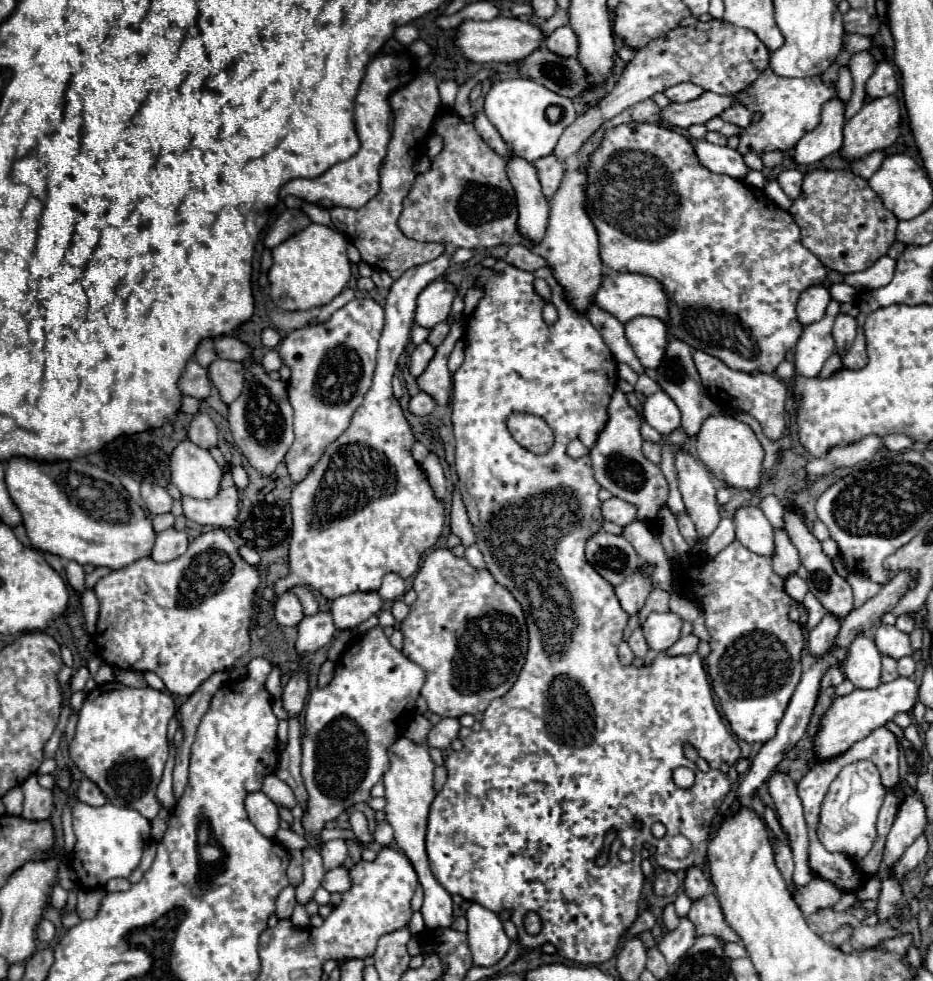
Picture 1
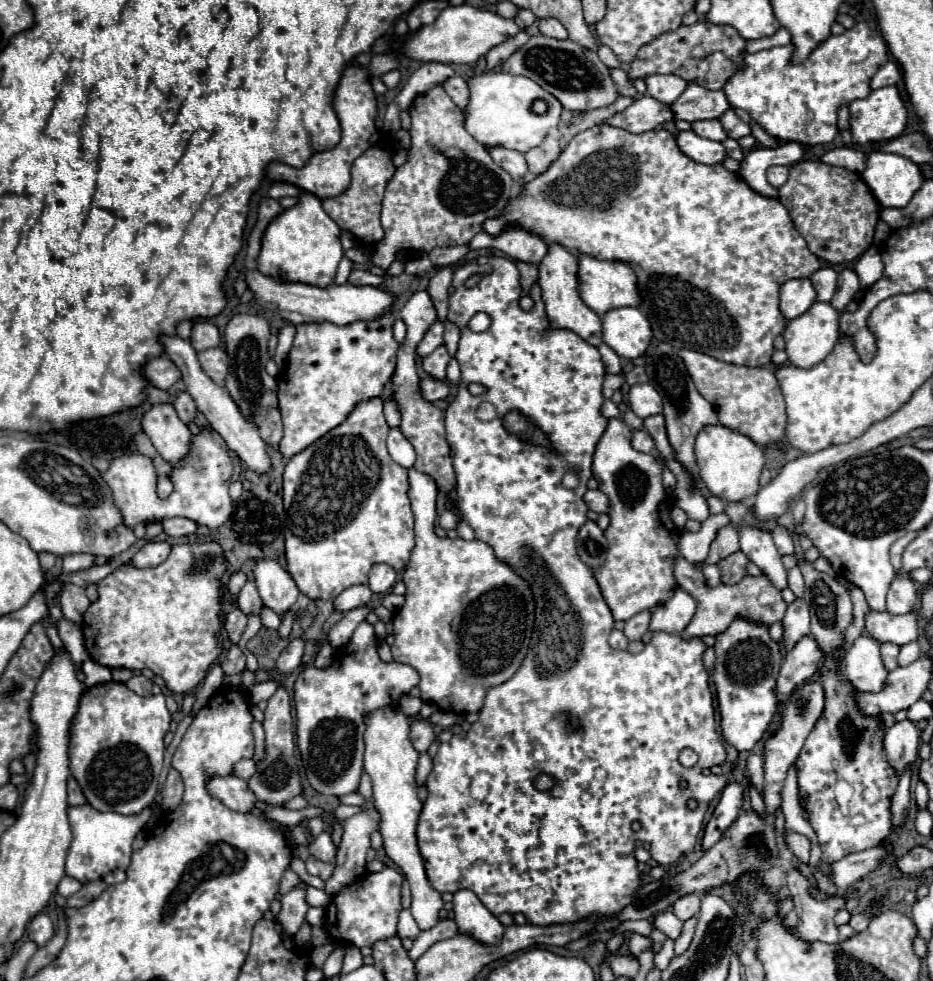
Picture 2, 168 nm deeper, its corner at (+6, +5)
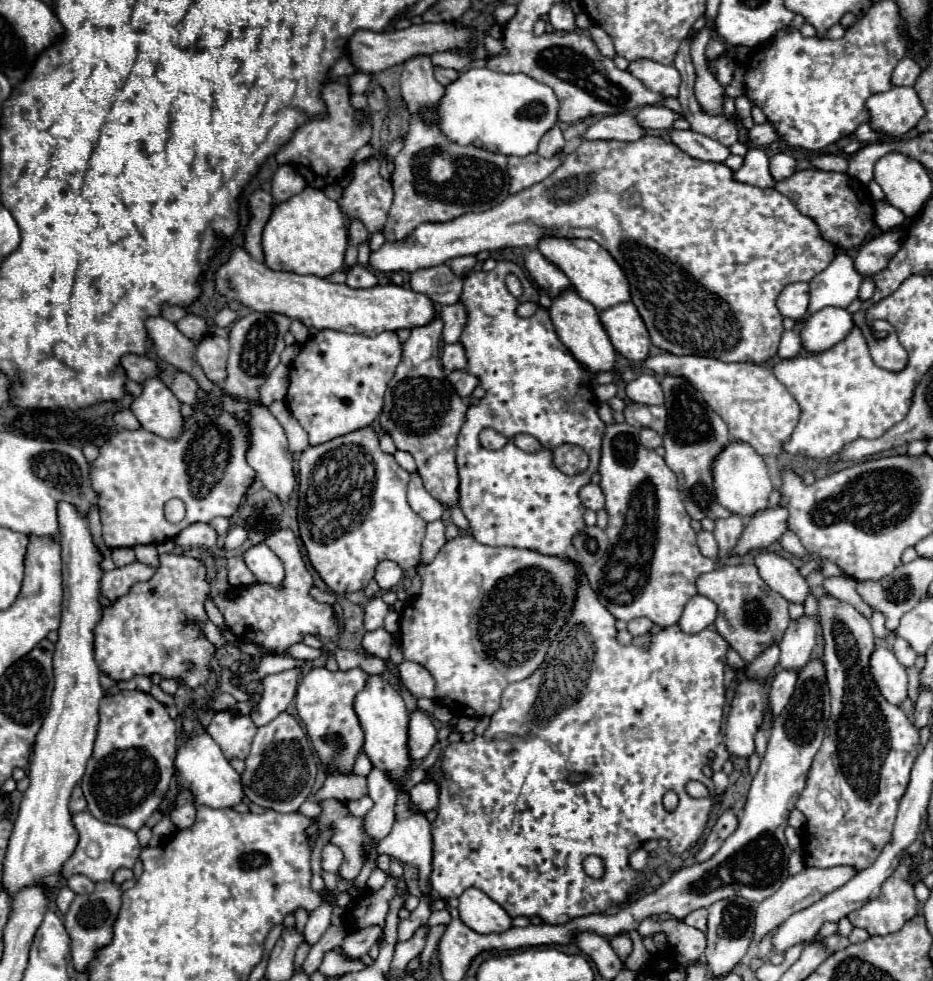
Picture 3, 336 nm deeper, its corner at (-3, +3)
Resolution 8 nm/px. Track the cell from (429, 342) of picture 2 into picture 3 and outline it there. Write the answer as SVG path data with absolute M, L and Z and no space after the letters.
M456 302L456 304L450 304L450 306L442 306L440 318L444 322L444 332L442 332L444 342L446 344L458 342L464 326L466 326L466 320L468 320L464 304L462 302Z

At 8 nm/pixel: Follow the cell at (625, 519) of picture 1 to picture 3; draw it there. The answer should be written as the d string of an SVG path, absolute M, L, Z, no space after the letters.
M592 482L586 484L578 492L578 496L580 496L580 502L584 508L590 508L590 510L602 510L604 508L604 494L602 494L598 484L592 484Z

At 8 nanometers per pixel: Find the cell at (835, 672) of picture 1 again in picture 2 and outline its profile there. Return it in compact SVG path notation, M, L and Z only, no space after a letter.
M803 636L785 656L777 678L777 694L791 694L797 686L811 680L811 676L821 670L821 660L825 660L825 654L817 648L813 636Z

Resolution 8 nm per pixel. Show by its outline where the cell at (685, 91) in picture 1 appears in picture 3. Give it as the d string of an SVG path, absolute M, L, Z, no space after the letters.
M634 60L628 66L628 72L634 74L648 90L658 92L662 96L678 96L678 86L680 86L680 74L674 66L664 66L654 60Z

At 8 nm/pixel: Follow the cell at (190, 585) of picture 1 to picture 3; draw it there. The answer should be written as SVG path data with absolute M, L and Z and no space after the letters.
M162 554L160 568L150 580L134 584L126 596L114 602L114 606L104 608L94 642L100 672L114 682L158 674L162 678L184 678L190 688L206 684L210 676L210 656L216 648L186 620L206 620L204 600L208 594L210 586L206 582L206 568L200 560Z

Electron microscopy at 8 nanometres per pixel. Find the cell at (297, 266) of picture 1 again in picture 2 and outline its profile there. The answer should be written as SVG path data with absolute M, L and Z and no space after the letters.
M301 192L299 204L279 214L267 226L257 258L257 270L283 282L301 282L317 288L327 288L335 278L341 258L341 228L323 212L321 200L317 196Z

